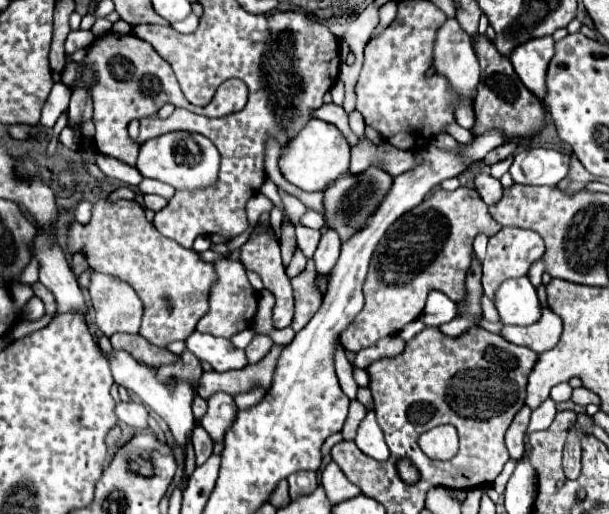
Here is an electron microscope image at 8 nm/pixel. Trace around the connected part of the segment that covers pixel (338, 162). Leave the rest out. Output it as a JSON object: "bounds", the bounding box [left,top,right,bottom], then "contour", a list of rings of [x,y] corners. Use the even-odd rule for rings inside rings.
{"bounds":[279,119,349,191],"contour":[[[311,119],[295,137],[291,137],[279,157],[281,175],[295,187],[303,191],[323,191],[335,179],[343,177],[349,169],[349,143],[341,131],[325,121]]]}

